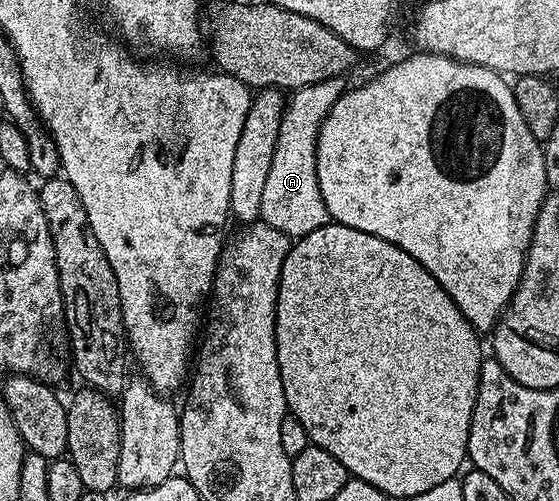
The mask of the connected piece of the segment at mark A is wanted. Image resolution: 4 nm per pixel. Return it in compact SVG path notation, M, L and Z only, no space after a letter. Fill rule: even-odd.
M341 78L322 80L295 90L287 98L280 121L280 135L276 137L276 151L272 153L272 165L264 184L264 197L260 200L261 222L280 229L291 240L303 239L312 229L320 229L331 222L324 197L320 197L320 185L316 181L316 145L324 117L330 115L332 105L342 96L344 84Z

